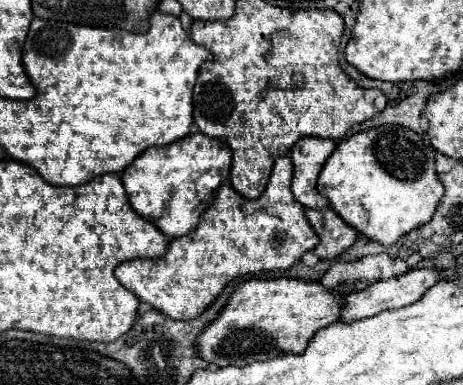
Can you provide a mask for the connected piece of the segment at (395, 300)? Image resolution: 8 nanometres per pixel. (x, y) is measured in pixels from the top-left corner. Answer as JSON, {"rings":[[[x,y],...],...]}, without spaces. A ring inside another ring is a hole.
{"rings":[[[410,269],[398,277],[390,277],[390,279],[382,279],[362,291],[354,291],[346,295],[346,305],[342,307],[342,317],[340,321],[356,321],[356,319],[364,319],[364,317],[372,317],[380,311],[386,309],[398,309],[410,303],[416,303],[432,285],[436,285],[438,281],[442,281],[442,275],[438,269]]]}

